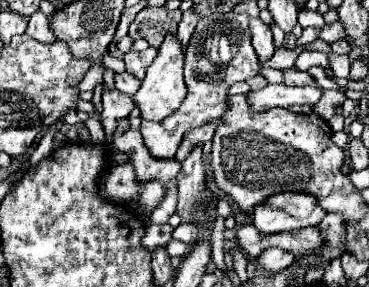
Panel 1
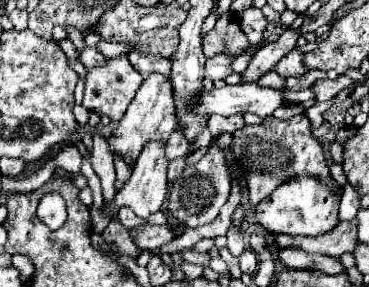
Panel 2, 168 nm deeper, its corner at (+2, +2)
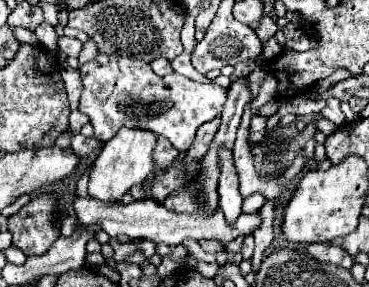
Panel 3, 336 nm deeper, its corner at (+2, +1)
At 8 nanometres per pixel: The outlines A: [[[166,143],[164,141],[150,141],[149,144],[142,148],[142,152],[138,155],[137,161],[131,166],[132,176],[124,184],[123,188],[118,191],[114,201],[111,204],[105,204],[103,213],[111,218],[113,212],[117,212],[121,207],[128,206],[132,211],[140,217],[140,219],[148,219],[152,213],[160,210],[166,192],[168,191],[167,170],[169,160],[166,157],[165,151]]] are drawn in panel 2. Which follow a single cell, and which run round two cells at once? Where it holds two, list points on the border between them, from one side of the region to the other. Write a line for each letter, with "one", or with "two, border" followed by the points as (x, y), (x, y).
A: one

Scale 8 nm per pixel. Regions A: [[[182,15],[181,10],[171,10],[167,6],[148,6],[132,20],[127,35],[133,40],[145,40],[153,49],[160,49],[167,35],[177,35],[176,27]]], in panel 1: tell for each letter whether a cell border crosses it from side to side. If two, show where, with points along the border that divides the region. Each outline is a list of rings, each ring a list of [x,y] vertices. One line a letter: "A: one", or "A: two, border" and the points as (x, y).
A: one

